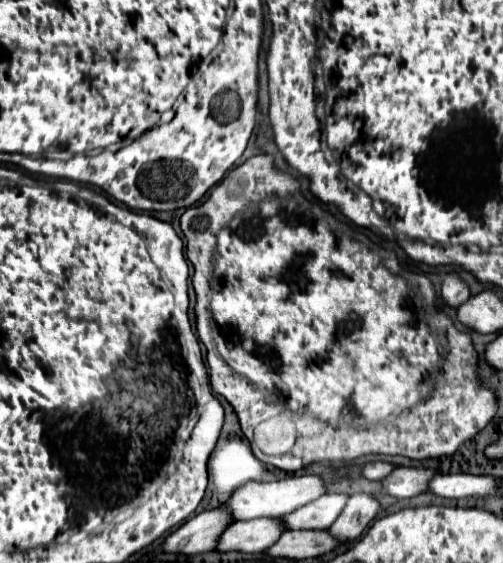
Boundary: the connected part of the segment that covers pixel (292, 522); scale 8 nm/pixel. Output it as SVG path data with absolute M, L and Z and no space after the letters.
M326 494L304 508L284 516L282 520L286 522L288 530L324 530L332 526L332 520L340 516L344 510L344 504L348 502L348 494Z

